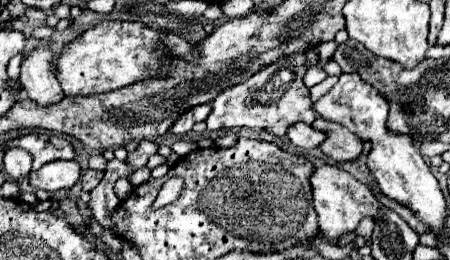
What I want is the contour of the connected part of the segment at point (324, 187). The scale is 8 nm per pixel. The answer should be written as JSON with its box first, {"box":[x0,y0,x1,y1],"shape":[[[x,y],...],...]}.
{"box":[312,164,382,242],"shape":[[[330,164],[316,168],[316,172],[312,174],[312,200],[318,212],[320,234],[324,236],[326,242],[338,242],[338,238],[346,234],[354,234],[362,218],[366,216],[376,218],[380,216],[382,210],[382,202],[374,196],[374,192],[366,184],[356,180],[346,170]]]}

